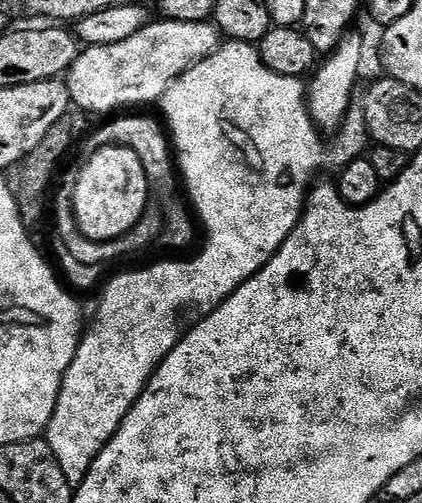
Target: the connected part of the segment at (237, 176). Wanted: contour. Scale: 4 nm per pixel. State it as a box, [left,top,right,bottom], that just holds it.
[43,42,329,486]

